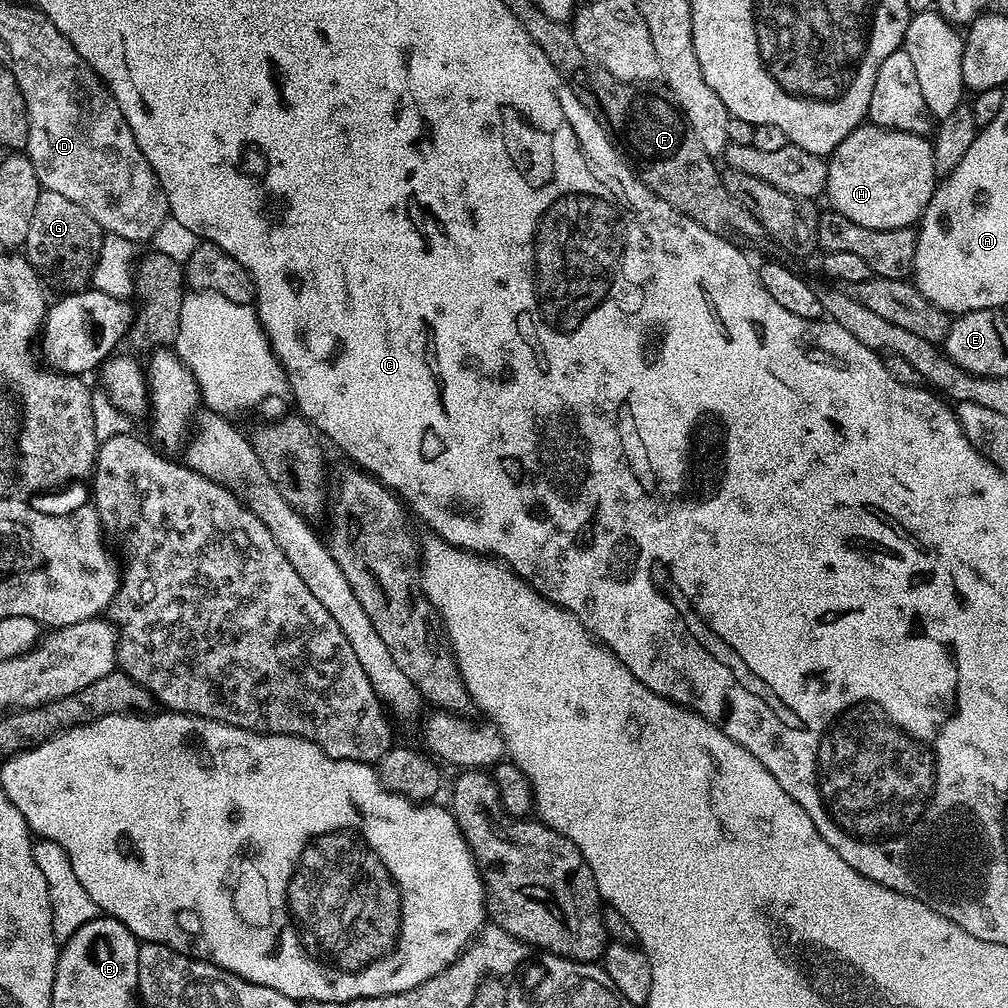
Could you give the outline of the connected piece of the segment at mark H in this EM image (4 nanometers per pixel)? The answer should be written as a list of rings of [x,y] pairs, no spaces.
[[[871,122],[861,124],[827,157],[826,200],[832,203],[829,205],[835,211],[850,218],[850,222],[858,222],[858,226],[870,226],[870,230],[913,227],[926,210],[938,183],[932,146],[933,141],[928,136],[915,136],[909,132],[878,128]]]

